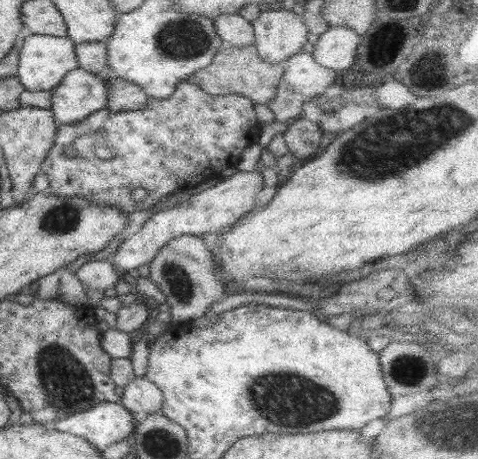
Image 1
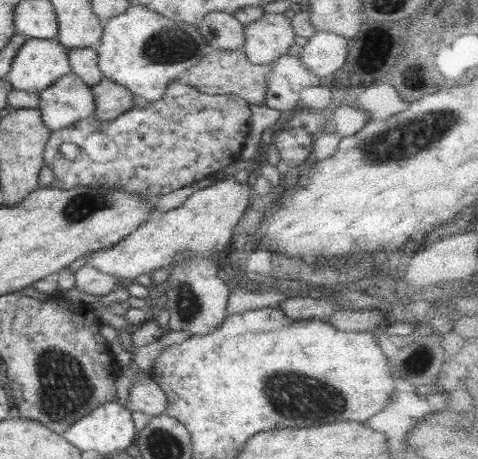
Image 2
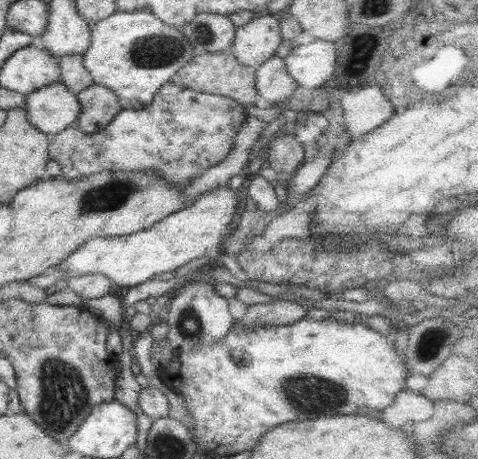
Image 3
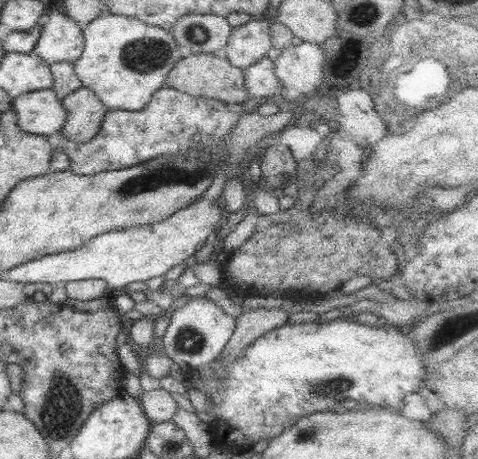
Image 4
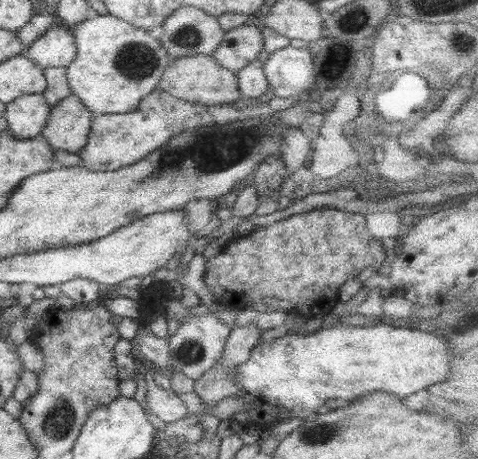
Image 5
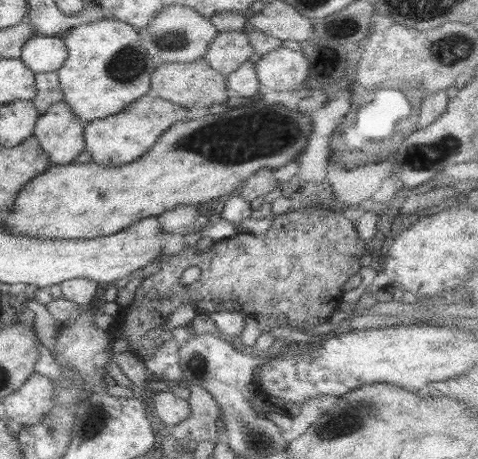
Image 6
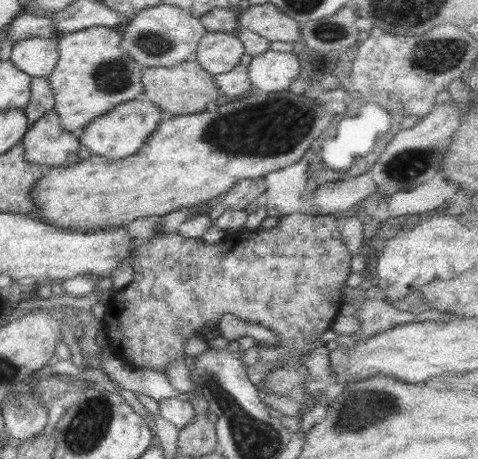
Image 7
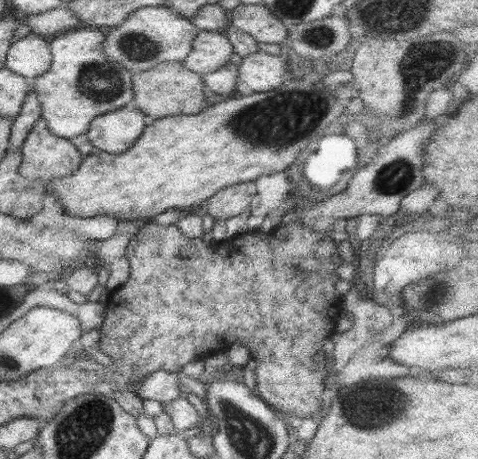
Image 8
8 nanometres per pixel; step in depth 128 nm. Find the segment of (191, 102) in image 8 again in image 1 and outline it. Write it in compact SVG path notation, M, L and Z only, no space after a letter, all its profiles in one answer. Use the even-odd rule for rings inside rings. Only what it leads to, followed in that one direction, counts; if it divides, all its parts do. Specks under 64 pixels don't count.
M223 43L218 49L218 53L212 57L212 63L197 71L191 80L211 96L237 93L248 98L253 104L268 105L276 97L276 87L284 74L283 66L284 64L261 60L254 45L235 47Z

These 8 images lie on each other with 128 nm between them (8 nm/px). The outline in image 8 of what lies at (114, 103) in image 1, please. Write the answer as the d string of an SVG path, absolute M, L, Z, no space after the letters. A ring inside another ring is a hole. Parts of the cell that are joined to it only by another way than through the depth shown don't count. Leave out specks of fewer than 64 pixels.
M40 118L31 128L26 140L20 147L23 157L18 174L26 179L40 179L47 183L54 178L72 175L81 166L82 154L70 139L53 135L47 127L46 120Z

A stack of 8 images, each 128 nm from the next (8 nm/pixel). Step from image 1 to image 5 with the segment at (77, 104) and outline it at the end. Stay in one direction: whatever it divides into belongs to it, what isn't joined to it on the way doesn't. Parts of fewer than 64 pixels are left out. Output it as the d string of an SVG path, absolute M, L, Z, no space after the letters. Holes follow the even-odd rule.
M42 93L20 96L5 106L8 129L16 138L34 138L46 126L50 118L50 108Z

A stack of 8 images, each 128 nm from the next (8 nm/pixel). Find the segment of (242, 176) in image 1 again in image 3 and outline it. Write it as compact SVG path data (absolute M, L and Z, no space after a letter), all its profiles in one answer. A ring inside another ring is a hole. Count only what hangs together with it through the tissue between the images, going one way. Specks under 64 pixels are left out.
M220 185L219 187L216 187L215 189L212 189L211 191L206 191L205 193L202 193L196 200L193 200L191 203L184 206L184 208L177 210L176 212L173 212L172 214L169 214L166 216L165 219L162 219L160 222L157 222L156 224L153 224L152 226L149 226L147 229L135 232L134 234L126 234L122 236L98 236L96 238L92 238L90 240L87 240L76 252L73 252L66 260L65 262L61 262L61 264L58 266L58 268L61 270L67 270L68 274L64 276L64 279L68 278L68 276L84 276L87 274L91 275L104 275L106 278L109 278L113 283L117 284L118 286L136 286L142 282L148 281L149 278L152 278L153 276L156 276L156 274L162 274L164 272L172 272L173 270L176 270L176 268L180 268L180 266L184 266L185 264L188 264L191 260L194 260L194 258L215 258L218 257L218 253L222 252L222 242L230 235L230 232L234 229L232 218L234 218L234 214L236 214L236 206L238 206L238 197L236 197L236 191L232 190L227 185Z

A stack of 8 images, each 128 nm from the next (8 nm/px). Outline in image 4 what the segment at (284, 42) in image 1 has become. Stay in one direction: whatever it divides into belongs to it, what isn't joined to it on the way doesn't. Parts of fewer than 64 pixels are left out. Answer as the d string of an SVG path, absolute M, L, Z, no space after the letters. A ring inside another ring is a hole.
M253 17L247 24L233 27L221 55L242 71L267 57L272 48L268 17Z

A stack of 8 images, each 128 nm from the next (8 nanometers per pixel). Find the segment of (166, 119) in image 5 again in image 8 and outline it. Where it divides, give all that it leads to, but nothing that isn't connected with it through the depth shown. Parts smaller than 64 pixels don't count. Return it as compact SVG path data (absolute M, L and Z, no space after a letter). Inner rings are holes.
M134 105L92 119L85 132L95 150L110 154L126 152L140 138L149 118Z

